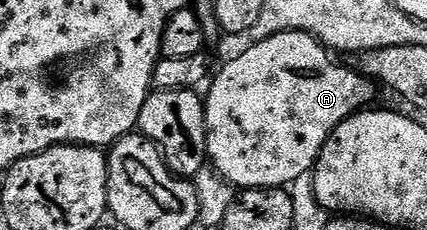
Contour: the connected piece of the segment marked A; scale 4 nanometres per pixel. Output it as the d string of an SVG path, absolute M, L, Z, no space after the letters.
M300 31L277 33L268 39L256 41L247 44L247 46L247 49L239 57L232 58L219 71L218 78L216 78L216 73L213 80L209 82L208 90L210 89L210 94L205 94L204 97L204 104L206 106L206 156L214 172L227 184L237 187L239 190L281 189L283 187L289 187L304 172L313 170L314 164L318 161L320 151L328 139L328 135L332 135L332 131L336 131L336 127L340 123L344 123L344 119L348 119L354 113L363 112L373 102L370 100L374 97L376 85L370 78L362 76L357 68L351 67L351 69L345 69L344 66L337 65L333 61L335 58L332 56L331 50L327 49L322 42L317 41L310 33L301 33Z

